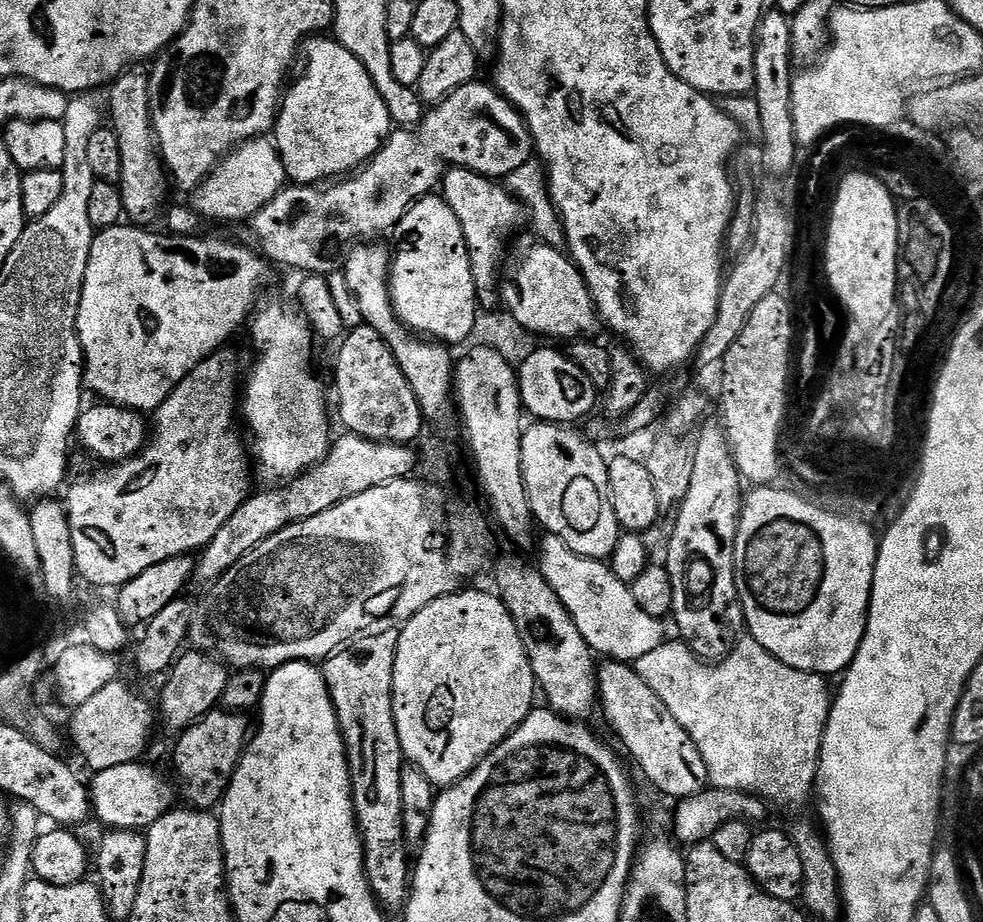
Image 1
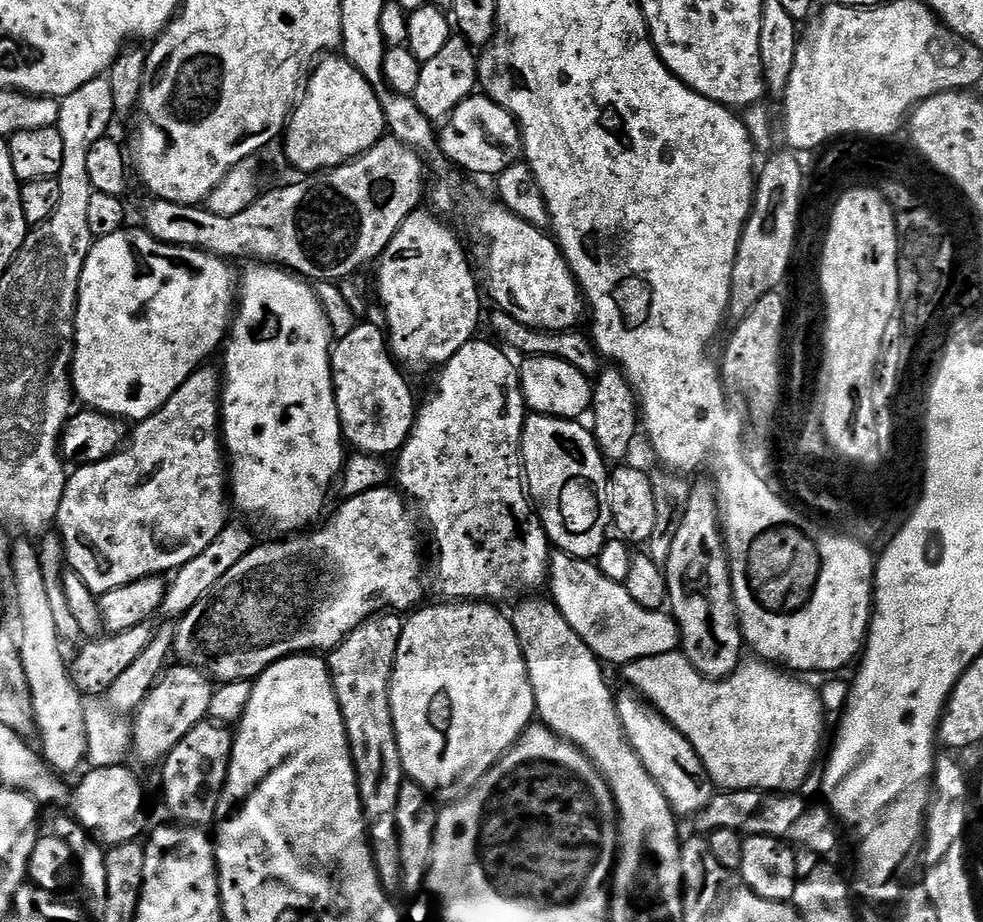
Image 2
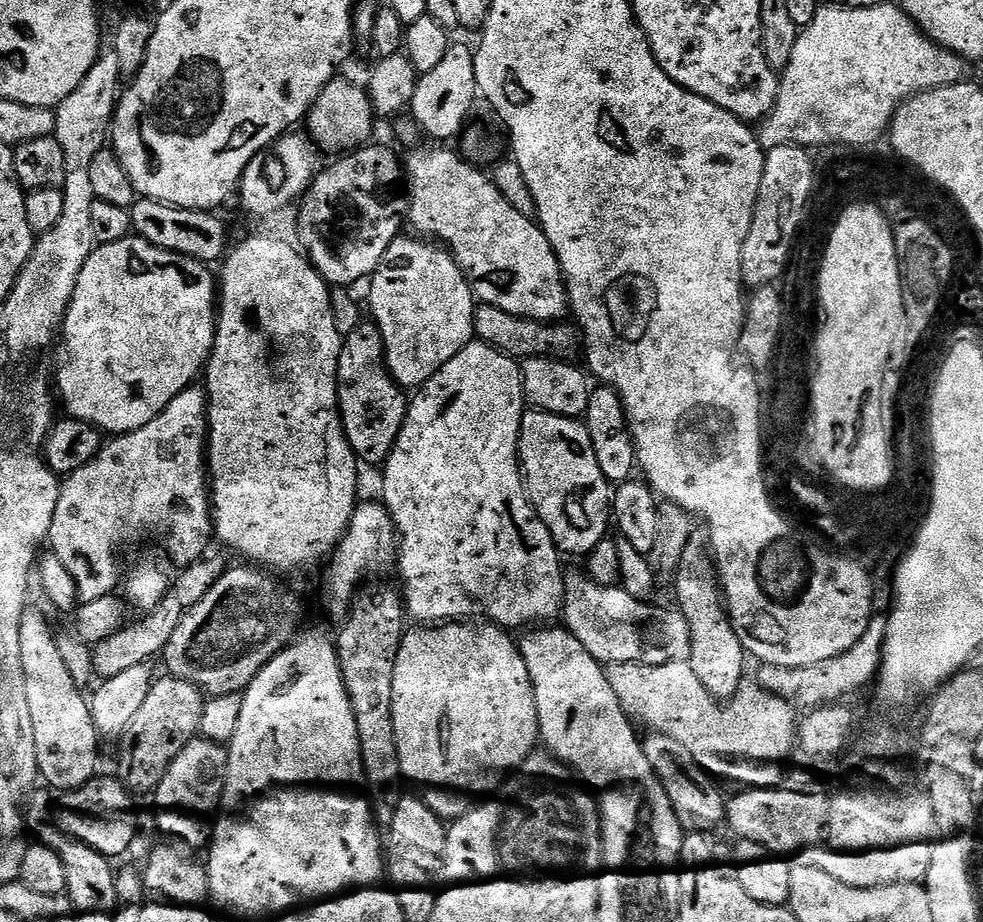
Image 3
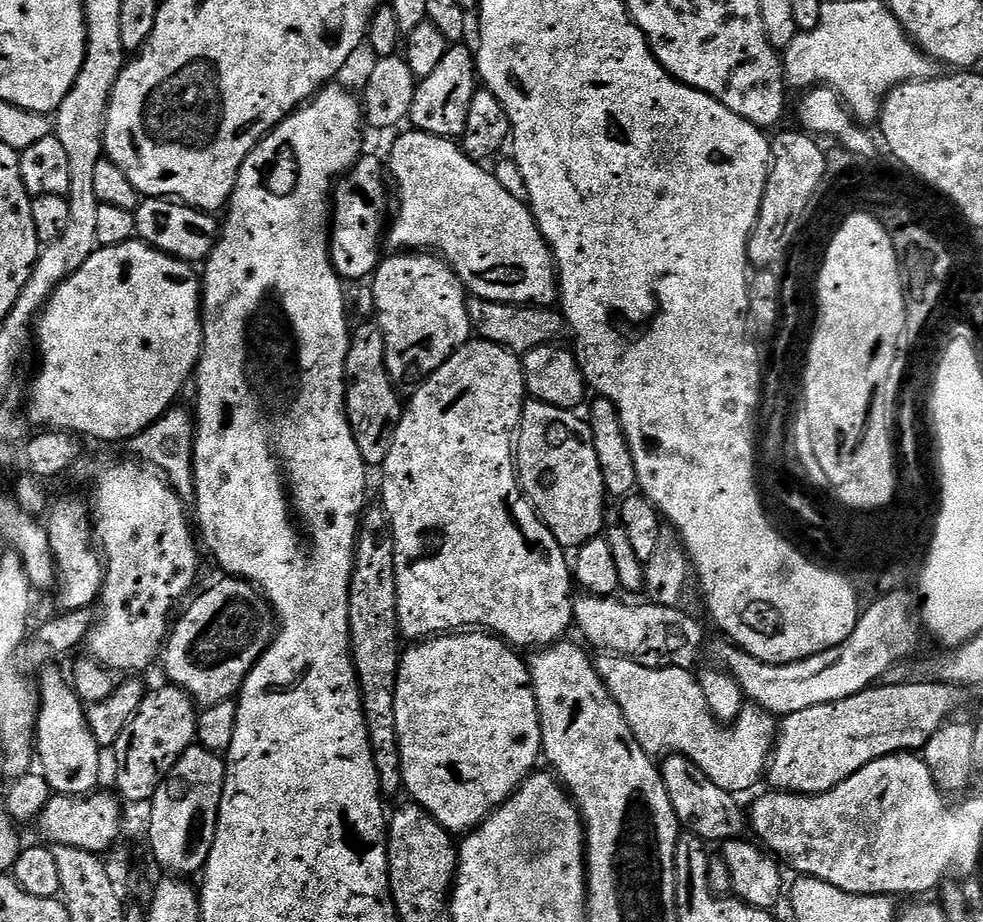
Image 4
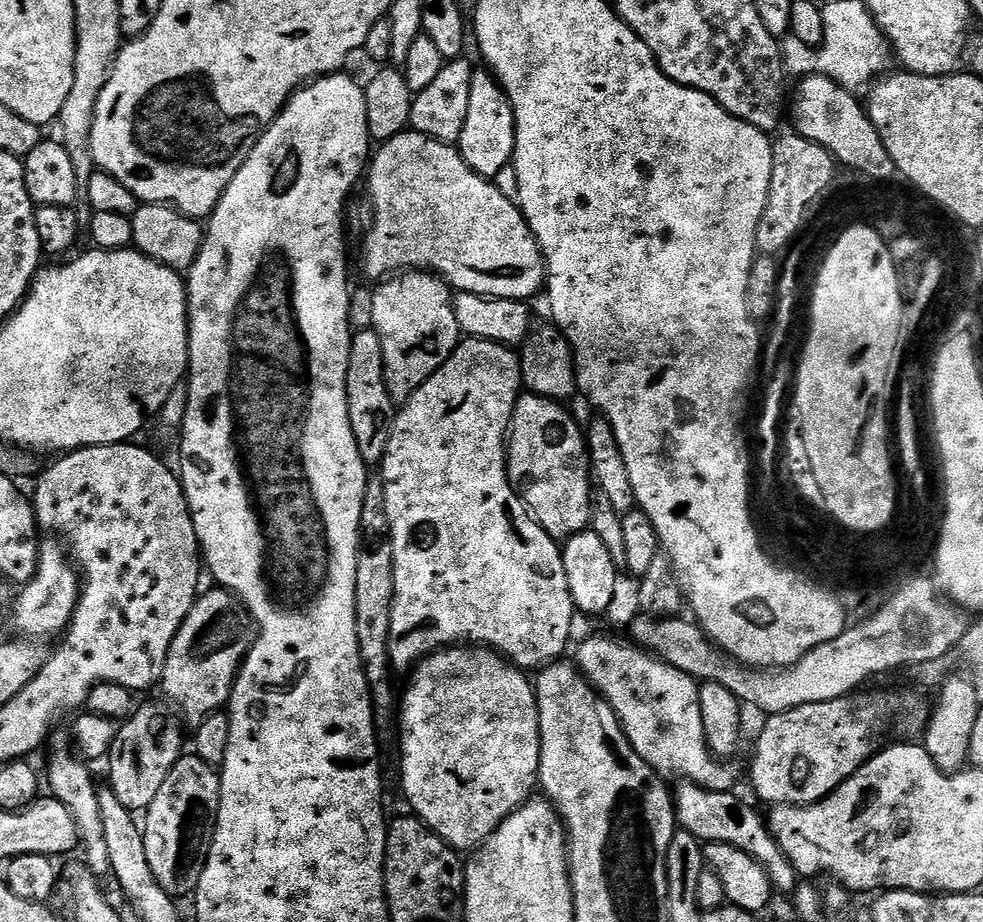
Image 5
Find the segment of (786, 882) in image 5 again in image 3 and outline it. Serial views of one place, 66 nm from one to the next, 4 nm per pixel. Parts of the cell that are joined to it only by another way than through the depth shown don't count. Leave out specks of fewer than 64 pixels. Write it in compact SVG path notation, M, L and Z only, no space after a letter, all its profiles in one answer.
M652 732L642 740L644 753L650 762L653 772L662 782L670 802L674 806L674 814L678 818L685 833L711 833L711 828L723 825L726 820L726 796L720 793L721 785L696 761L694 754L670 736L661 732Z

